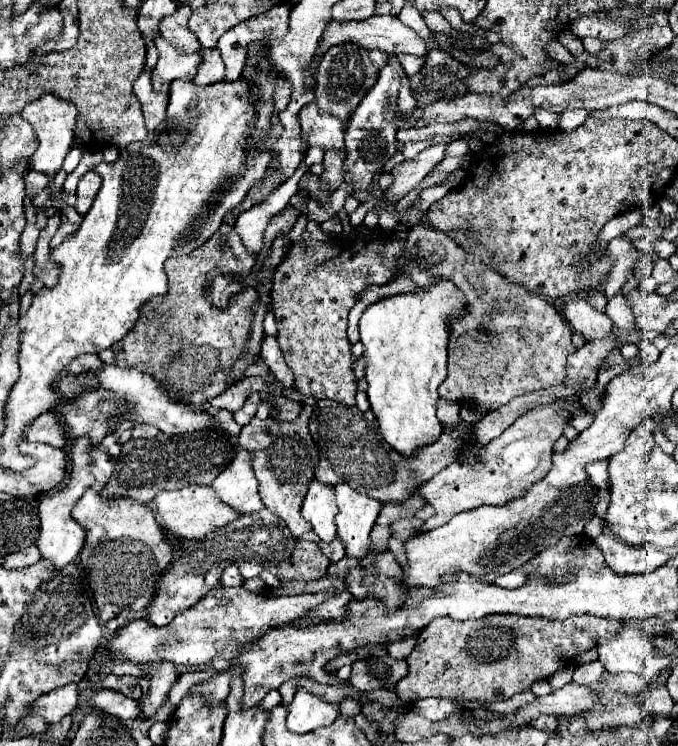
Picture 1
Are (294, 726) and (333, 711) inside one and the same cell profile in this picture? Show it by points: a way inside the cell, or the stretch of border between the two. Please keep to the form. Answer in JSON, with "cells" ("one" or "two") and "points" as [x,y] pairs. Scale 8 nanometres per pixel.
{"cells":"one","points":[[313,718]]}

